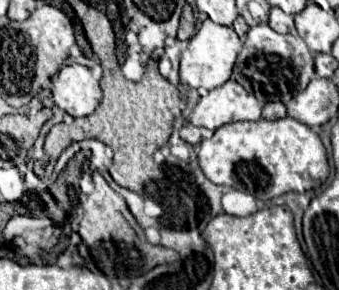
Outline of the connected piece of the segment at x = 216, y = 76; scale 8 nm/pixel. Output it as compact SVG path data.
M204 19L200 29L196 31L196 35L190 39L188 47L184 49L182 57L180 57L180 81L198 89L216 89L222 83L226 83L232 75L232 67L234 61L238 57L242 49L242 41L238 39L236 31L232 27L224 27L224 25L216 25L210 19Z

